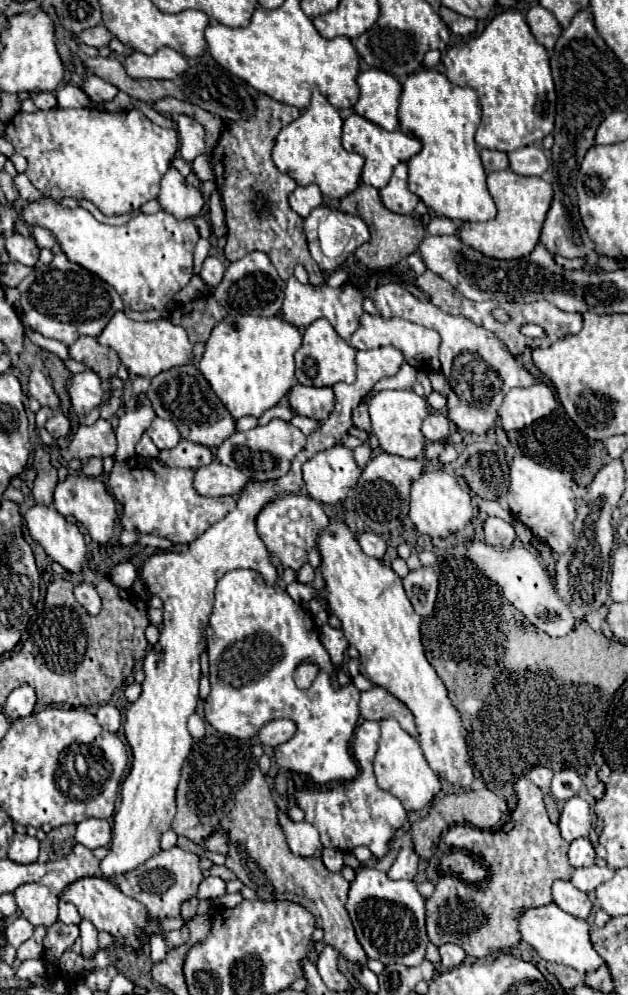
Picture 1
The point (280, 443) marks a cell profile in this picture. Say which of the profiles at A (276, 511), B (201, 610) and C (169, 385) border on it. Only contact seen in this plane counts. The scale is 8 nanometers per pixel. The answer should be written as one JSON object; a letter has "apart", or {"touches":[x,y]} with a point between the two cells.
{"A":"apart","B":{"touches":[286,471]},"C":{"touches":[225,439]}}

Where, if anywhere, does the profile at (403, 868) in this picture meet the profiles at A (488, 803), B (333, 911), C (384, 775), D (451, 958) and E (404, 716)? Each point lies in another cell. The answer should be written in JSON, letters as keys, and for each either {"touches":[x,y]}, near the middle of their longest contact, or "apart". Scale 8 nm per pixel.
{"A":{"touches":[413,850]},"B":"apart","C":"apart","D":"apart","E":"apart"}

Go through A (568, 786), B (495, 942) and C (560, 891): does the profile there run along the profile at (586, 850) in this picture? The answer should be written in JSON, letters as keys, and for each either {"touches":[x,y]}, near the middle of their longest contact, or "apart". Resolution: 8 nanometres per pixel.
{"A":"apart","B":{"touches":[567,857]},"C":"apart"}

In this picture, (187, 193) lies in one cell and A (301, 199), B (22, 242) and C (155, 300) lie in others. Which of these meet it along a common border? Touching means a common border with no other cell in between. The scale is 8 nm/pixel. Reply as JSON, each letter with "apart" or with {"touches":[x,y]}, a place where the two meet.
{"A":"apart","B":"apart","C":{"touches":[174,215]}}

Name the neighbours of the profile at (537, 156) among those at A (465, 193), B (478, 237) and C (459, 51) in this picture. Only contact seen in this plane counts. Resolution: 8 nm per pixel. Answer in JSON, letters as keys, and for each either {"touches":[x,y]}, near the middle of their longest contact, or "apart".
{"A":"apart","B":{"touches":[524,175]},"C":{"touches":[523,146]}}

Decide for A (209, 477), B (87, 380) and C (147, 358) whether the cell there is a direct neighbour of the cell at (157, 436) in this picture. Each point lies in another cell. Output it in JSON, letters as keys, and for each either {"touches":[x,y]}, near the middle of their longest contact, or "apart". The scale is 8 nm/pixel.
{"A":"apart","B":"apart","C":"apart"}

